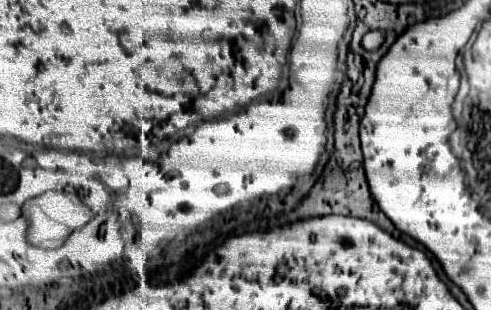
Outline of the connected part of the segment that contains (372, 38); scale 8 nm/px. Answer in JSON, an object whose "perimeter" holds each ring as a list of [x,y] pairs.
{"perimeter":[[[374,30],[362,38],[362,48],[364,50],[376,50],[382,46],[382,42],[384,42],[384,34],[380,30]]]}

